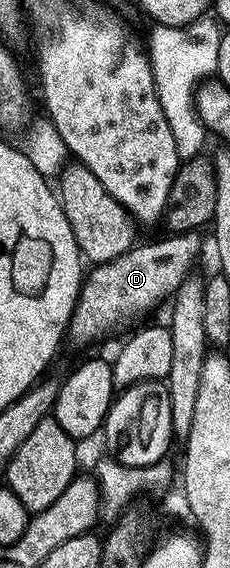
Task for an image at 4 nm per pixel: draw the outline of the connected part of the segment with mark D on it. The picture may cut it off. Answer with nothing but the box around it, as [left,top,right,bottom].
[65,232,202,345]

